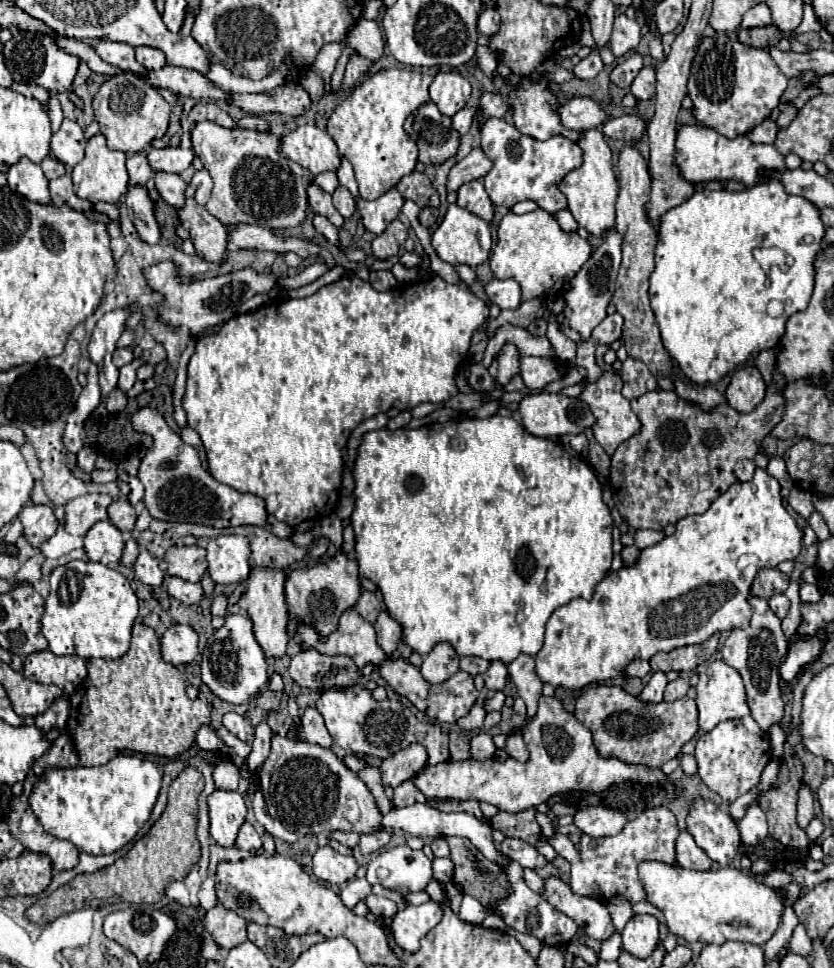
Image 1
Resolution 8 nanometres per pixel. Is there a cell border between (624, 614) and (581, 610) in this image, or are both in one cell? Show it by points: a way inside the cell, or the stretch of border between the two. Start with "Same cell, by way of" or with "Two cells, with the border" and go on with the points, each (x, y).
Same cell, by way of (611, 632), (592, 619)

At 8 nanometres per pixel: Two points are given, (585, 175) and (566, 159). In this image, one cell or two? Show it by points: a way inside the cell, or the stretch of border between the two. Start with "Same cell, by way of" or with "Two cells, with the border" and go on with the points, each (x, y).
Two cells, with the border (568, 209), (567, 198), (561, 193), (559, 183), (565, 175), (578, 169), (583, 164), (583, 152), (577, 142)

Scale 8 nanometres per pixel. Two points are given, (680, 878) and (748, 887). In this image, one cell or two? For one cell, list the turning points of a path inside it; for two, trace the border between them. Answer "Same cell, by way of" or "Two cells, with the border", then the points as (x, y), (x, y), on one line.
Same cell, by way of (714, 893)

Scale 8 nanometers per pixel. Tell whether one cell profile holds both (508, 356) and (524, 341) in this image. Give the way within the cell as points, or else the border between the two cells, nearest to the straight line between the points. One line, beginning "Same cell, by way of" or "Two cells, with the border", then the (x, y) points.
Two cells, with the border (488, 368), (506, 342), (513, 343), (522, 357)

